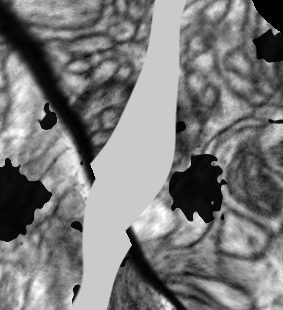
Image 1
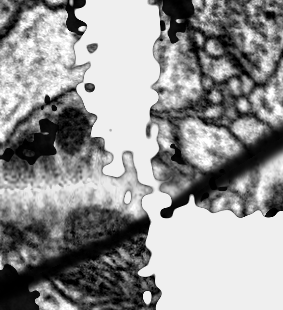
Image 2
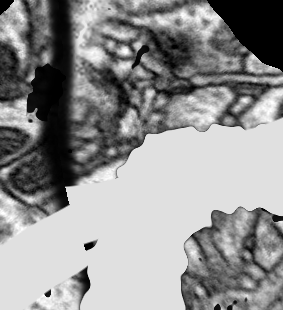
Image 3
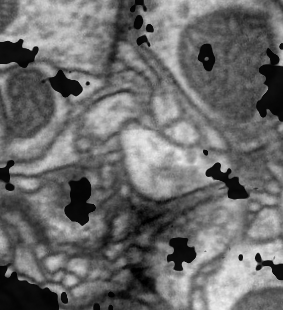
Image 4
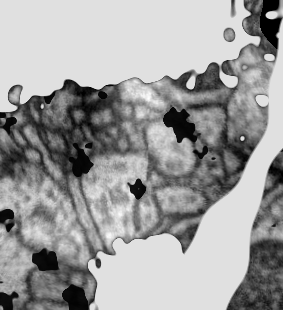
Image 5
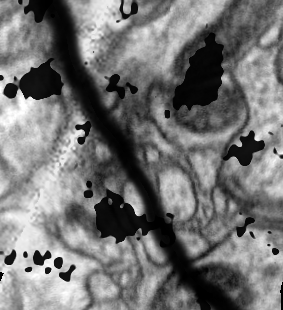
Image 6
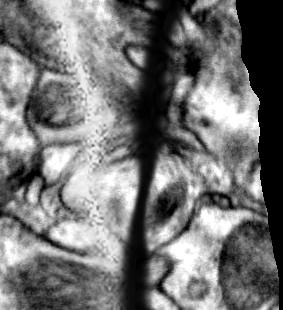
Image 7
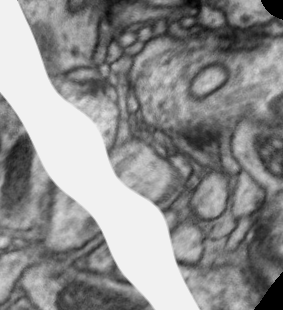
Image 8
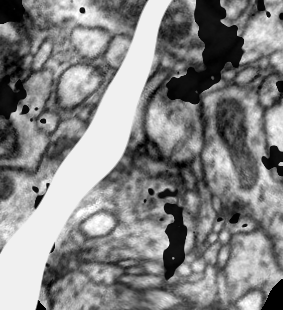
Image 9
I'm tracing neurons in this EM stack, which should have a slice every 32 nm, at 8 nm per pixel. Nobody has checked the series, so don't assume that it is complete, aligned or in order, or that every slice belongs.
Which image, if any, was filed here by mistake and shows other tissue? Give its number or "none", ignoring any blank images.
2

